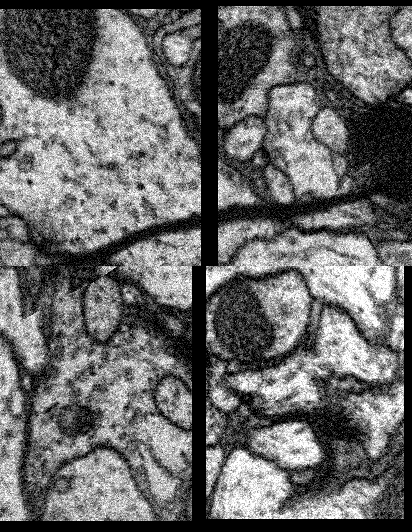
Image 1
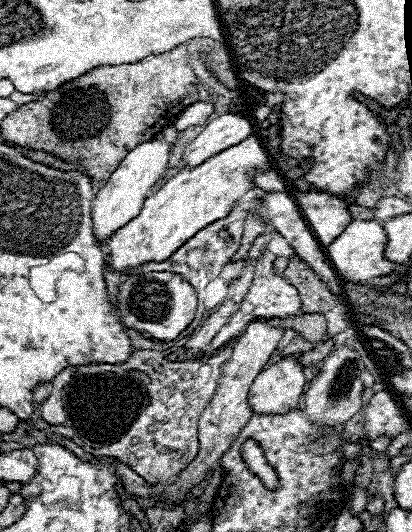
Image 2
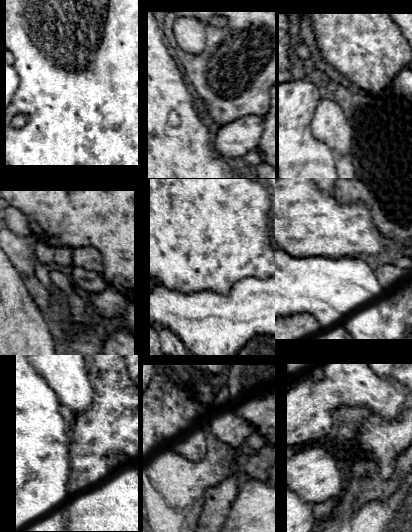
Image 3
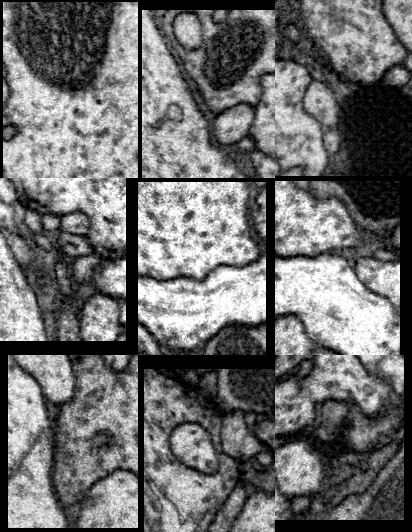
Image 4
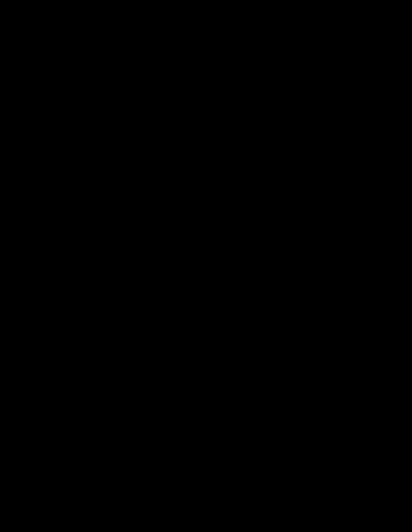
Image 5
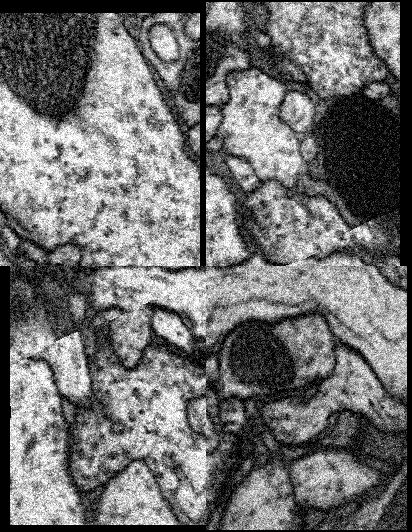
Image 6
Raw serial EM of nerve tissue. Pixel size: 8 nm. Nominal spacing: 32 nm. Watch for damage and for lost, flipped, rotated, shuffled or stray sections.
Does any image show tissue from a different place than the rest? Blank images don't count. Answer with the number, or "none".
2

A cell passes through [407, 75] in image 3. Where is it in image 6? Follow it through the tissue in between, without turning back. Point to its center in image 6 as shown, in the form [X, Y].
[376, 90]

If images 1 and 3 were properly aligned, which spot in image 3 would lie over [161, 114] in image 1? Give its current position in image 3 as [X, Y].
[173, 96]

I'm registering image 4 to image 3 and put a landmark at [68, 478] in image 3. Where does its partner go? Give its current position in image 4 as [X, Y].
[52, 468]

